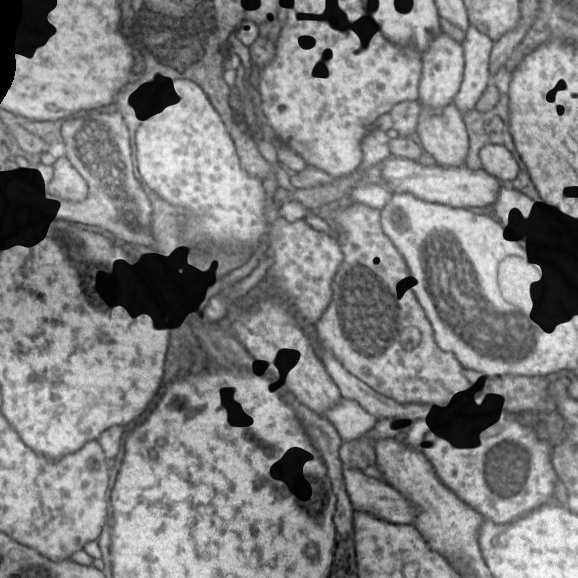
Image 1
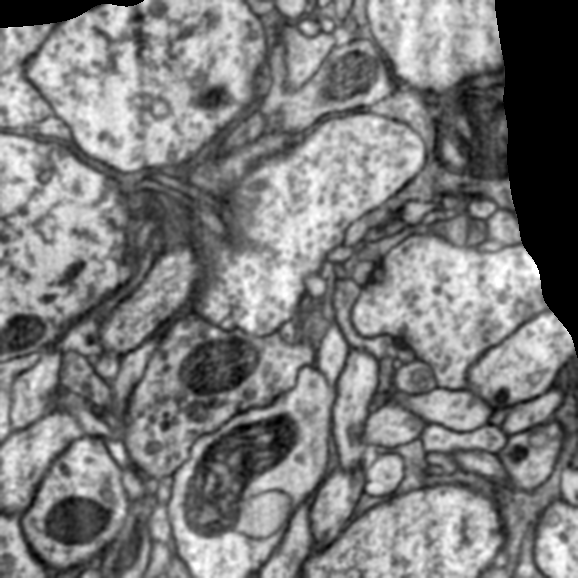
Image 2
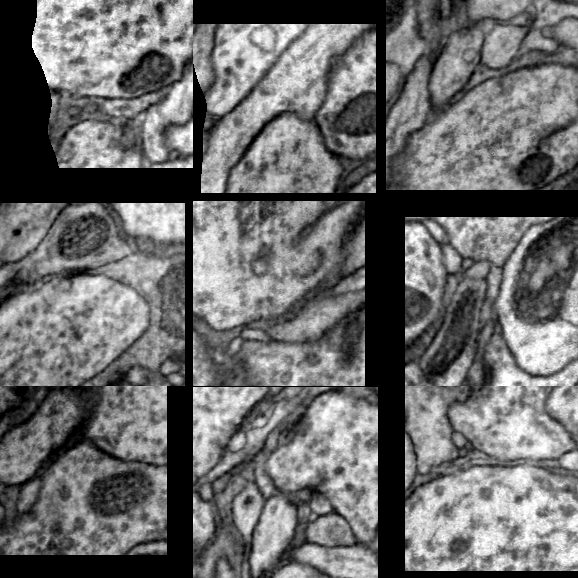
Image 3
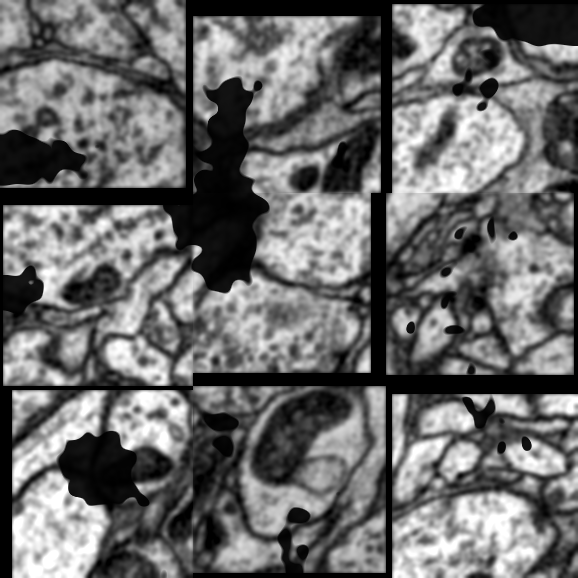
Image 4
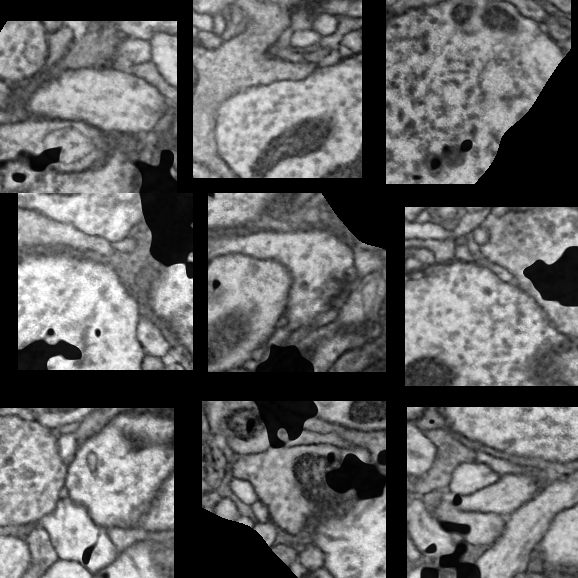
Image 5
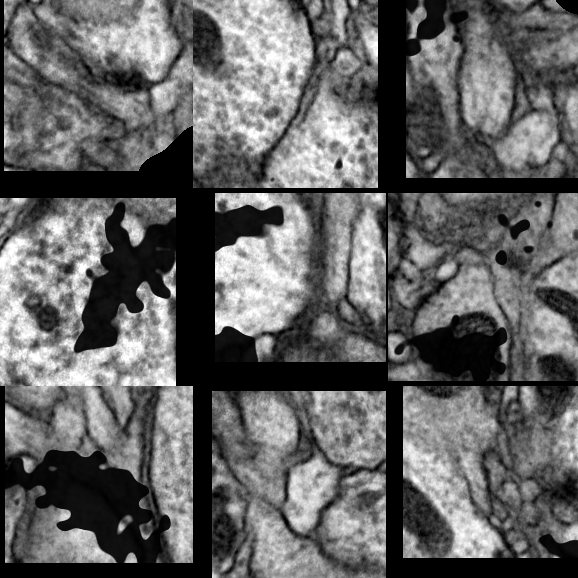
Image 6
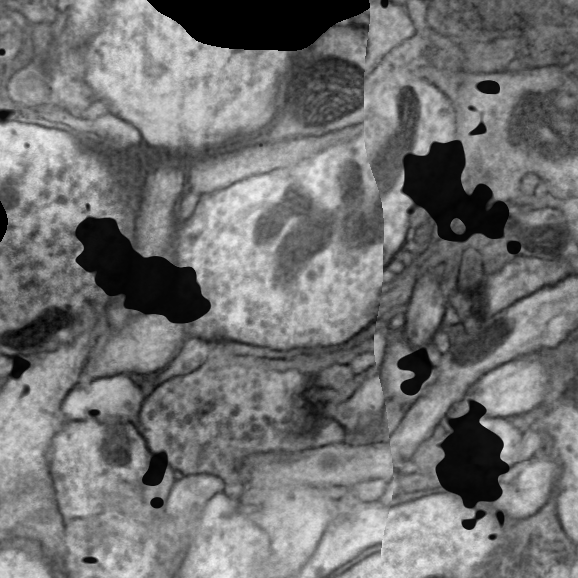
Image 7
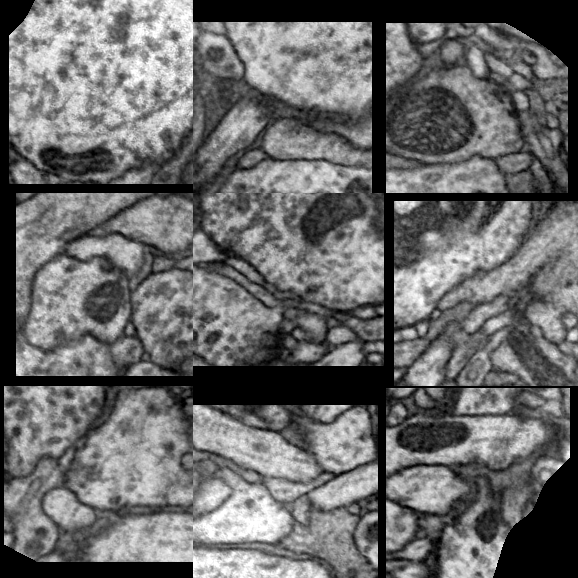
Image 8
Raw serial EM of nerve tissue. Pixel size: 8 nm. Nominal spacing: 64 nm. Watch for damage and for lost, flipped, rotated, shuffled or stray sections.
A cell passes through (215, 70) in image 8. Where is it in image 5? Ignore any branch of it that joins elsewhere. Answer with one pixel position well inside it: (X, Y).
(152, 339)

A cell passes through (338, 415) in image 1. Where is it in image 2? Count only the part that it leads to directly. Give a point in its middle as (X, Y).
(108, 366)

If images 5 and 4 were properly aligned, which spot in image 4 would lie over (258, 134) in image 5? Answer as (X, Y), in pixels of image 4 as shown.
(470, 136)

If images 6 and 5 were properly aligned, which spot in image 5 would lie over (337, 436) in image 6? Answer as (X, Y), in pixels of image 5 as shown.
(29, 501)

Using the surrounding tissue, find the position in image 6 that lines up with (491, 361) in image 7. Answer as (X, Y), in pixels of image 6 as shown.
(454, 112)

